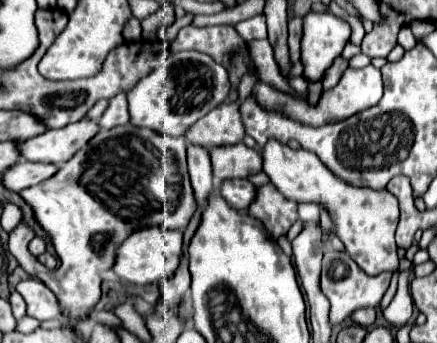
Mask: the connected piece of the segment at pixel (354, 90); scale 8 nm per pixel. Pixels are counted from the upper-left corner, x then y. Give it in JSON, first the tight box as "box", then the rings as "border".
{"box":[252,64,382,126],"border":[[[372,64],[366,68],[360,68],[360,70],[348,68],[344,72],[344,76],[340,78],[340,82],[322,94],[322,98],[316,106],[310,106],[306,100],[282,94],[282,92],[278,92],[278,90],[270,88],[268,84],[262,84],[262,82],[258,82],[254,86],[252,94],[256,94],[256,100],[262,106],[266,106],[268,110],[278,110],[278,112],[284,110],[282,114],[288,114],[290,118],[294,118],[298,122],[304,122],[308,126],[324,126],[324,124],[332,124],[332,122],[340,122],[344,118],[350,118],[352,114],[362,112],[362,110],[378,104],[382,98],[382,78],[380,78],[380,70],[376,70]]]}

